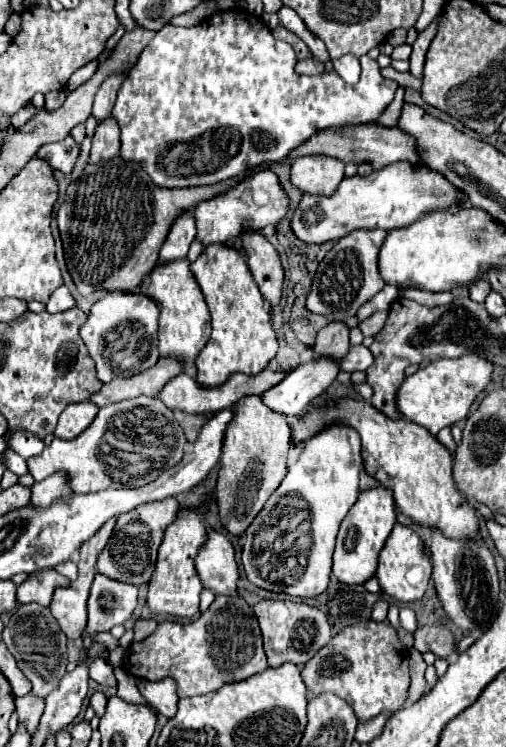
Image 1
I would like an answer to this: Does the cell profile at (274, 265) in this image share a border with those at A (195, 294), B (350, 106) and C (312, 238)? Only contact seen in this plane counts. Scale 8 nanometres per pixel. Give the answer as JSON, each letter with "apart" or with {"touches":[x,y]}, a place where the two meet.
{"A":"apart","B":"apart","C":"apart"}

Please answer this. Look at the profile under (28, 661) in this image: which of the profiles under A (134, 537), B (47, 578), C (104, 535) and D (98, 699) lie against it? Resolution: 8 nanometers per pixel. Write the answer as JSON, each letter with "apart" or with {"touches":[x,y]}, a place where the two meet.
{"A":"apart","B":{"touches":[33,602]},"C":{"touches":[58,623]},"D":"apart"}

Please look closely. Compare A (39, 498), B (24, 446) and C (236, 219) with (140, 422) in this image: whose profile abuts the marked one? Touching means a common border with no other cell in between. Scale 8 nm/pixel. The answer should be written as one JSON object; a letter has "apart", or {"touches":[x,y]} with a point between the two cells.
{"A":{"touches":[57,473]},"B":{"touches":[38,453]},"C":"apart"}

